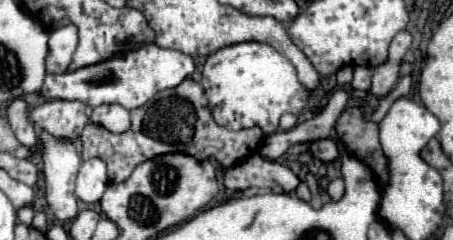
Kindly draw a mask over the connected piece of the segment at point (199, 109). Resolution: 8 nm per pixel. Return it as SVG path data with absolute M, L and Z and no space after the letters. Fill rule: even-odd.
M186 79L178 87L168 89L164 93L162 91L156 93L146 105L132 109L130 115L132 115L132 127L124 133L112 135L114 149L102 149L102 127L92 121L84 127L82 137L80 137L82 157L102 159L108 165L110 183L124 181L126 177L130 177L134 167L144 163L146 159L172 153L172 151L188 153L188 155L194 155L196 159L210 159L214 155L220 165L230 167L238 163L240 159L256 153L264 137L260 127L230 131L230 129L216 125L216 121L212 121L212 113L208 109L208 101L206 101L202 85L192 79Z

